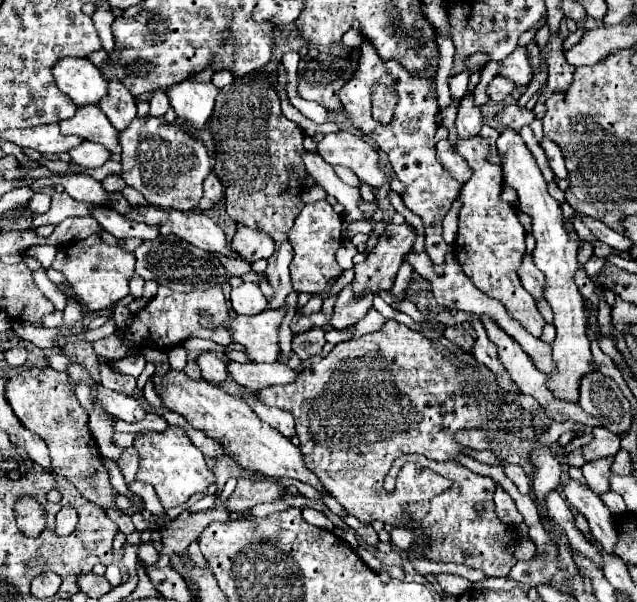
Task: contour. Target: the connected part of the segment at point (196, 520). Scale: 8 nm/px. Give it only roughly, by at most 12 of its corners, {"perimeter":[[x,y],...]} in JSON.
{"perimeter":[[226,504],[174,519],[162,533],[160,565],[188,549],[212,521],[230,519]]}

